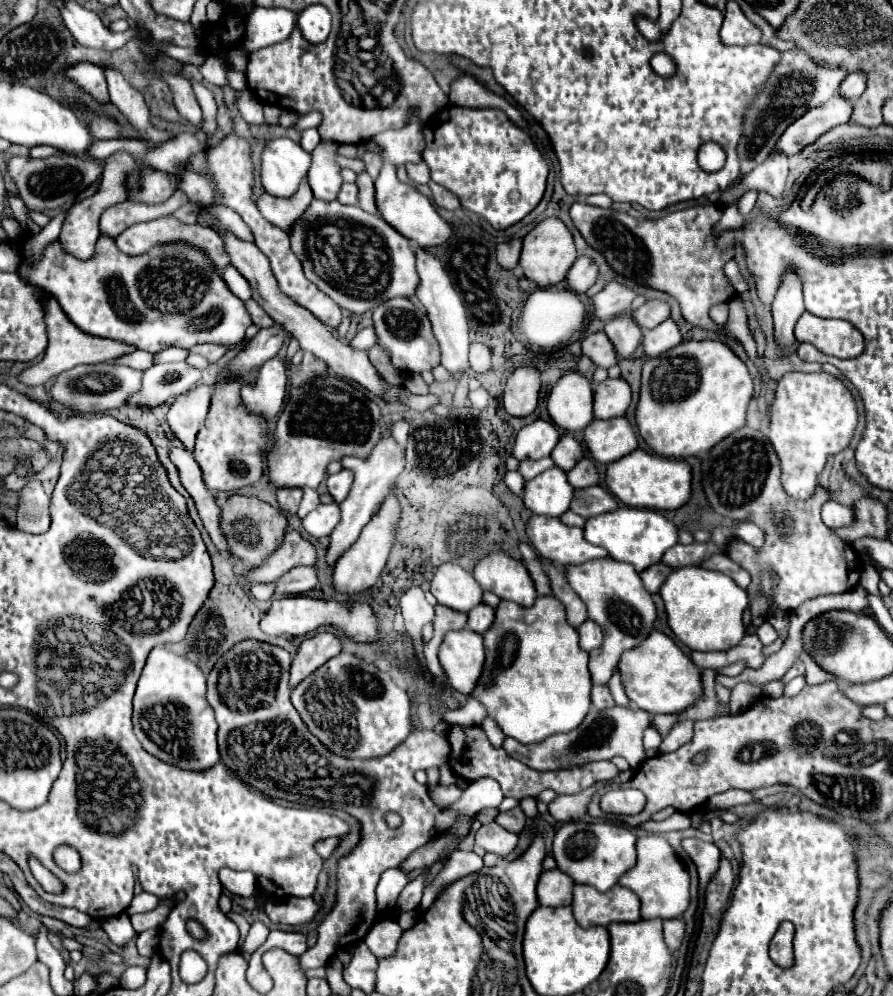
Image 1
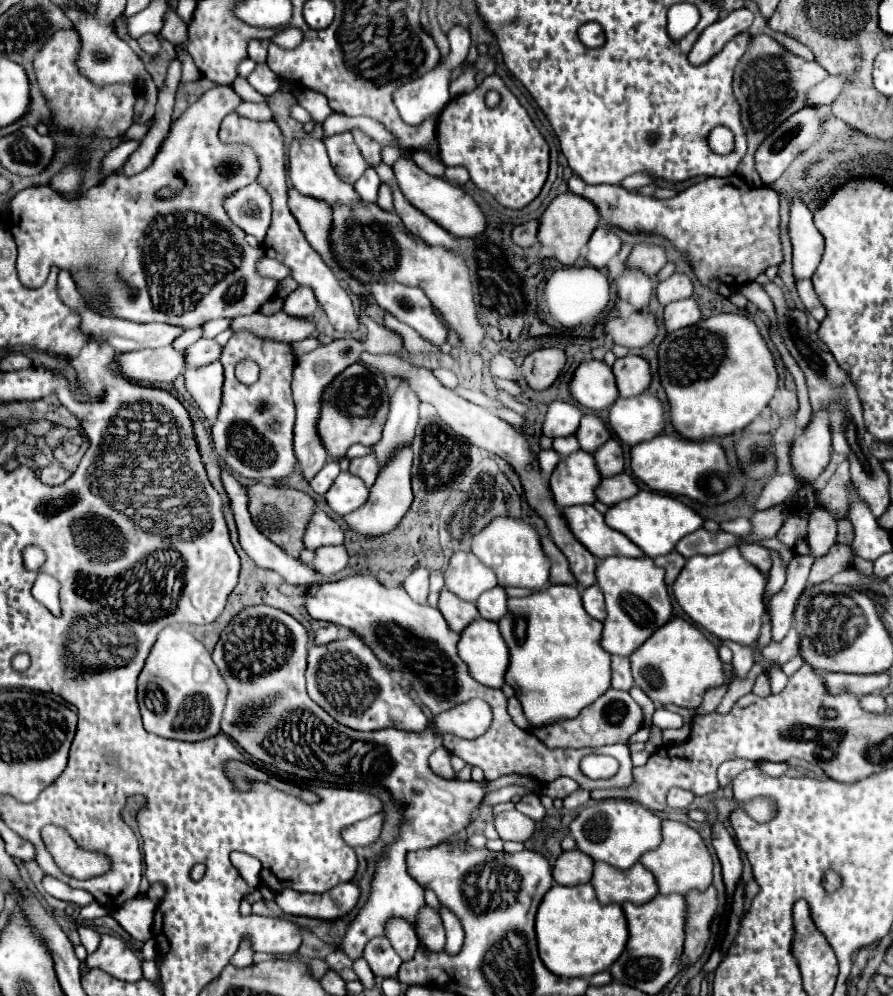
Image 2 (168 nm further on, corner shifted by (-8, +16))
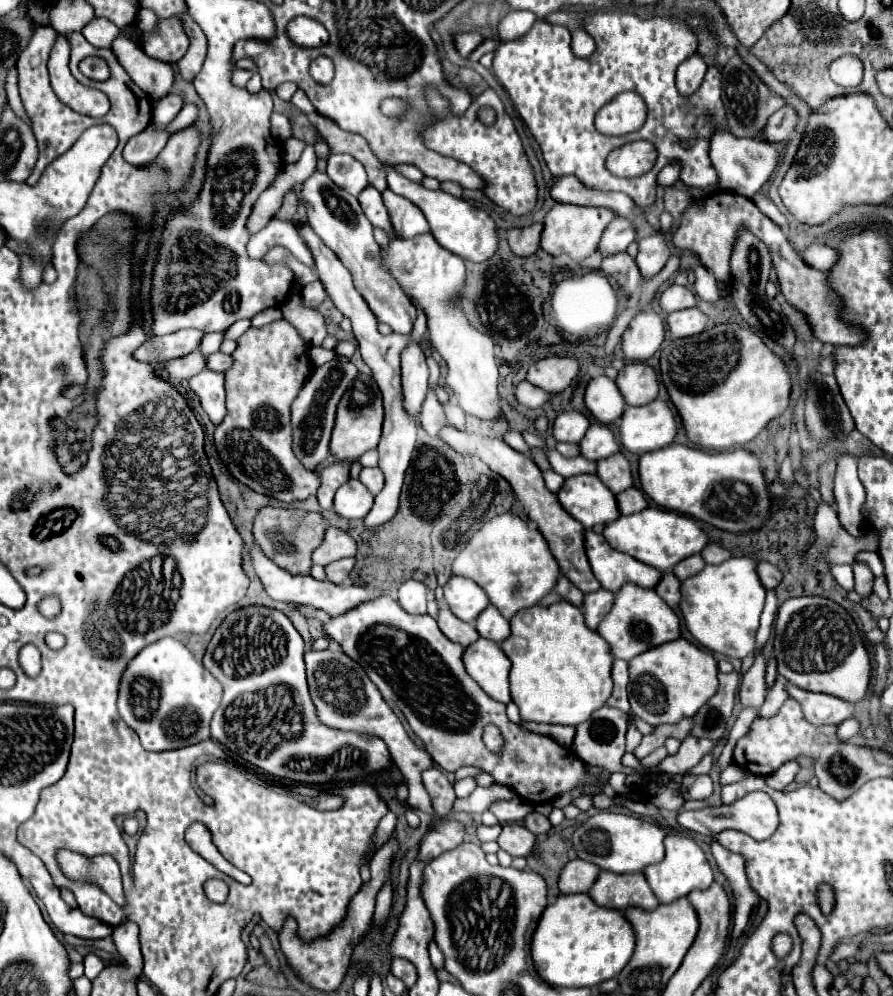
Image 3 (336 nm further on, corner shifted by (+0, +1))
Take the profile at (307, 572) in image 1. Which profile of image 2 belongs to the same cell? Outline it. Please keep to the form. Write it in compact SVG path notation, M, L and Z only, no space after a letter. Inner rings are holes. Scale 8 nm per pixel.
M322 546L316 550L316 558L312 566L316 572L324 578L330 578L332 574L338 574L348 564L348 550L346 546Z

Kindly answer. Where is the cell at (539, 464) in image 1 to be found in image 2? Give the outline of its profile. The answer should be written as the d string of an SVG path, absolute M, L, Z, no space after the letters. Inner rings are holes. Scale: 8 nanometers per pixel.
M564 436L564 438L556 438L554 440L554 450L564 458L564 456L570 456L572 452L578 452L580 450L580 444L576 440L576 436Z

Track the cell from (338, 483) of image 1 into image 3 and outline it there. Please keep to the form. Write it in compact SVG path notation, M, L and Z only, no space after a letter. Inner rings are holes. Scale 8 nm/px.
M364 467L360 471L358 479L362 481L362 485L366 485L368 491L372 491L372 495L376 495L384 487L384 477L382 477L382 471L378 467L372 467L372 469Z

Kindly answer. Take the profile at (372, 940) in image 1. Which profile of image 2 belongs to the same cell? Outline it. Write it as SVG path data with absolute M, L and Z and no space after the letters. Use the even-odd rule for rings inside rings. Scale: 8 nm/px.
M390 920L386 926L386 934L388 934L392 948L398 952L398 956L404 962L412 960L418 948L418 938L414 936L410 924L406 920Z

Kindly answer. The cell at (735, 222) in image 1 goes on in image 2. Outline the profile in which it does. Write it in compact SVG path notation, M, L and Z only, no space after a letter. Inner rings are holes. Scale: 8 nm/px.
M752 36L748 44L748 52L736 64L732 90L742 108L742 124L748 134L748 152L738 164L738 174L748 180L750 186L762 186L758 172L754 170L754 150L758 144L774 132L786 118L798 112L804 106L806 92L822 82L828 72L816 62L804 62L802 58L784 50L776 40L770 36Z

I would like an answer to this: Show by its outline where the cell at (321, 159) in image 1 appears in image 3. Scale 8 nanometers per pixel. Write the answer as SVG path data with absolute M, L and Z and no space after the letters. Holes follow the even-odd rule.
M330 155L328 157L328 177L350 195L358 195L366 185L366 171L360 161L352 155Z

